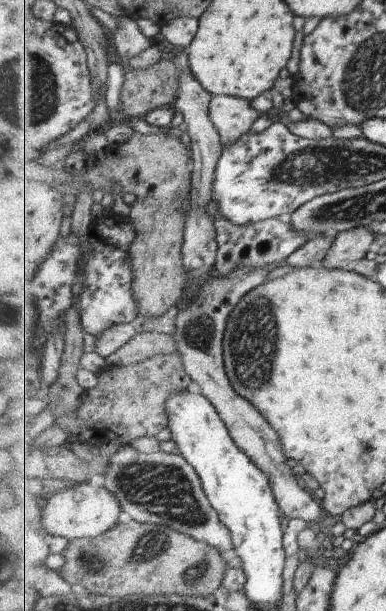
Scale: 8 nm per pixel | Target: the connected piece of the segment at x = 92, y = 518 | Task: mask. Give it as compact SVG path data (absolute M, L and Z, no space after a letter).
M89 480L68 485L57 495L48 495L42 509L43 528L49 535L64 536L71 541L99 538L119 526L119 522L126 517L117 496L109 488L93 486Z

